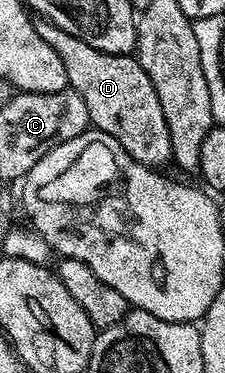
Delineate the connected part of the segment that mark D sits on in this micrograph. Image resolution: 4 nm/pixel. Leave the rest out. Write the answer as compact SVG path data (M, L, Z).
M40 17L35 20L36 32L58 58L66 69L68 87L86 101L86 113L89 124L102 133L110 133L126 153L143 167L164 169L172 163L170 133L166 129L166 117L162 117L162 105L158 105L158 93L150 85L146 69L142 69L139 59L132 55L111 55L86 45L74 33L58 29L58 25Z

